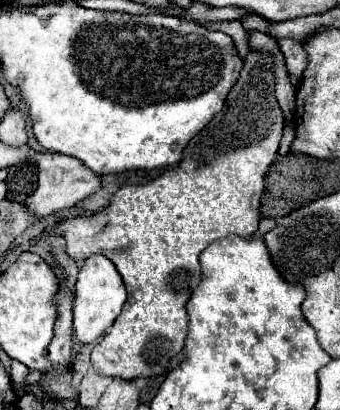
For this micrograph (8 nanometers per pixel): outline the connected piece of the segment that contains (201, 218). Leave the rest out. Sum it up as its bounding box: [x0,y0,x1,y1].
[57,52,285,380]

